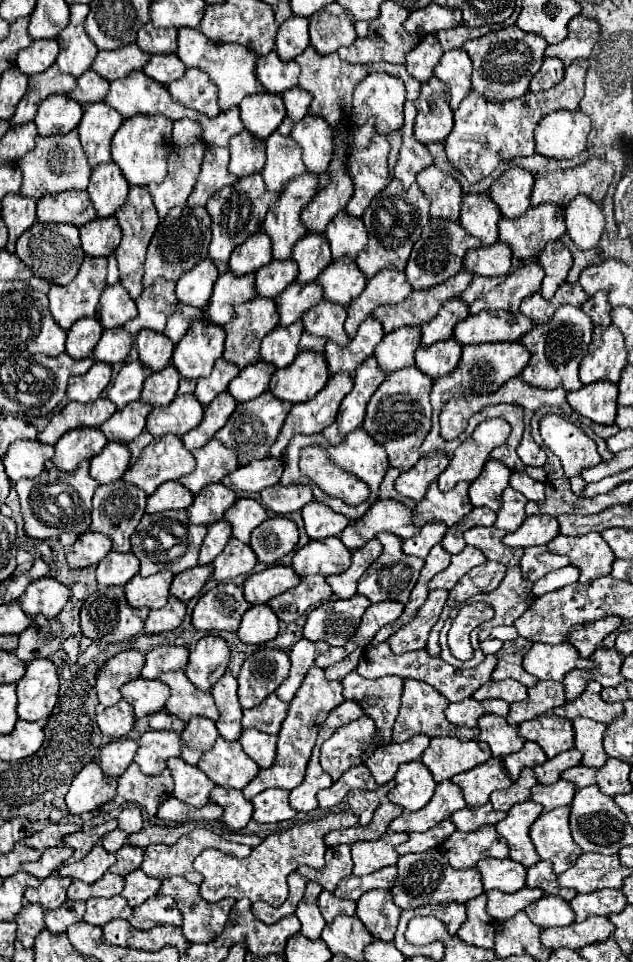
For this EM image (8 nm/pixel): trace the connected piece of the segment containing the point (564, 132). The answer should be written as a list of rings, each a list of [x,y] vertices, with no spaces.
[[[557,110],[535,128],[535,152],[547,158],[573,158],[585,148],[591,120],[581,110]]]

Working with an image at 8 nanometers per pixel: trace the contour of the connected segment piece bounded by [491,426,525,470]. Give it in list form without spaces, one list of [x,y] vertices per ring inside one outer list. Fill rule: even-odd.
[[[511,426],[513,430],[511,430],[511,434],[509,434],[509,440],[503,444],[503,446],[499,446],[499,448],[495,448],[493,452],[491,452],[491,456],[495,458],[495,460],[501,460],[507,468],[511,468],[511,470],[525,470],[525,464],[521,462],[521,458],[517,456],[517,446],[519,446],[519,442],[521,442],[521,434],[523,434],[523,426]]]

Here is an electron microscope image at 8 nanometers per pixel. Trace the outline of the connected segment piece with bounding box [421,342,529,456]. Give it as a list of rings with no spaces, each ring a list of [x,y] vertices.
[[[493,342],[493,344],[475,344],[475,346],[463,346],[463,356],[459,360],[459,366],[453,374],[449,376],[443,376],[439,380],[435,380],[433,384],[433,392],[431,392],[431,406],[433,406],[433,428],[431,432],[427,434],[427,438],[423,440],[423,446],[421,446],[421,456],[427,456],[435,450],[441,450],[445,454],[453,454],[453,450],[459,446],[459,444],[453,444],[453,442],[445,442],[441,436],[439,436],[439,412],[443,408],[443,404],[447,400],[451,400],[453,396],[459,396],[459,394],[471,394],[471,392],[479,392],[479,394],[485,394],[485,392],[495,392],[501,384],[505,384],[509,378],[515,378],[523,372],[523,368],[527,366],[529,362],[529,350],[521,346],[521,342]]]

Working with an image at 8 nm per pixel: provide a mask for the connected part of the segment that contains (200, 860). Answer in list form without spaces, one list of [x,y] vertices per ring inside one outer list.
[[[339,812],[339,814],[329,814],[317,822],[305,822],[299,826],[293,826],[287,832],[281,834],[269,834],[257,848],[251,850],[251,854],[243,860],[233,858],[223,854],[221,850],[207,848],[195,858],[195,870],[203,874],[203,884],[201,884],[201,896],[207,902],[219,902],[223,898],[249,898],[251,902],[263,900],[271,906],[283,904],[287,898],[287,876],[295,872],[299,866],[311,866],[311,868],[323,868],[325,860],[325,844],[323,836],[329,834],[331,830],[339,828],[351,828],[357,824],[357,816],[353,812]]]

